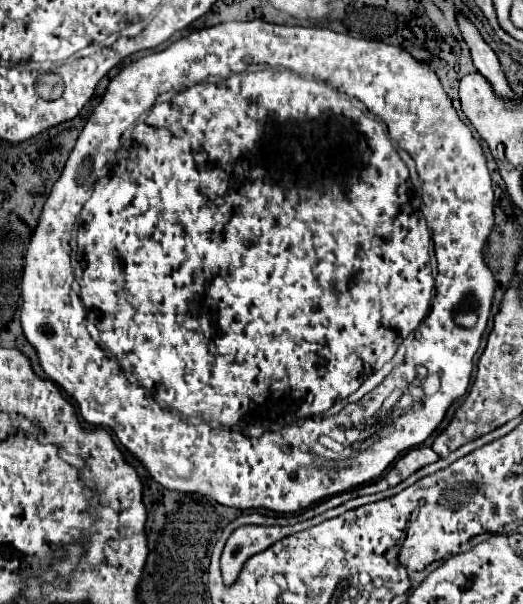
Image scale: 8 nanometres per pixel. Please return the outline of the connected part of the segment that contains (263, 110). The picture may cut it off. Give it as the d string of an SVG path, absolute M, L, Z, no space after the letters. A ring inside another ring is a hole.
M255 19L255 21L245 21L245 22L227 22L227 23L221 23L221 24L218 24L218 25L215 25L215 26L212 26L212 27L204 27L204 28L201 28L201 29L199 29L199 31L191 31L191 33L189 33L189 35L185 35L185 37L181 37L181 39L179 39L179 41L175 41L175 43L171 43L171 45L169 45L169 47L167 47L167 49L165 49L165 51L161 51L161 53L151 53L151 55L147 55L147 57L141 57L141 59L139 59L139 61L135 61L135 63L131 63L131 65L127 65L127 67L123 67L123 69L121 69L121 73L119 73L119 75L117 75L117 77L113 77L113 79L111 79L111 81L109 81L109 85L107 85L107 91L105 91L105 95L103 95L103 97L101 97L101 101L99 101L99 105L97 105L97 107L95 107L95 109L93 109L93 113L91 113L91 117L89 117L89 119L87 119L87 123L85 123L85 127L83 127L83 129L81 129L81 133L79 133L79 139L77 139L77 143L75 143L75 147L73 147L73 151L71 151L71 155L69 155L69 159L67 159L67 163L65 163L65 167L63 167L63 173L61 173L61 177L59 177L59 179L57 179L57 183L55 183L55 185L53 185L53 189L51 189L51 193L49 193L49 197L47 197L47 201L45 201L45 205L43 205L43 211L41 211L41 215L39 215L39 223L37 223L37 227L35 227L35 231L33 231L33 235L31 235L31 241L29 241L29 247L27 247L27 255L25 255L25 267L23 267L23 279L21 279L21 295L23 295L23 309L21 309L21 327L23 327L23 335L25 335L25 339L27 339L27 341L29 341L29 343L31 343L31 345L33 345L33 347L35 347L35 351L37 351L37 357L39 357L39 365L41 365L41 367L43 367L43 371L45 371L45 375L47 375L47 377L49 377L49 379L51 379L51 381L55 381L55 383L57 383L57 385L61 385L61 387L63 387L63 389L65 389L65 393L67 393L67 395L69 395L69 397L71 397L71 399L73 399L73 401L75 401L75 403L77 403L77 407L79 407L79 413L81 413L81 417L83 417L83 419L85 419L85 421L87 421L87 423L89 423L89 425L95 425L95 427L105 427L105 429L111 429L111 431L113 431L113 433L115 433L115 435L117 435L117 439L119 439L119 441L121 441L121 445L123 445L123 447L125 447L125 449L127 449L127 451L129 451L129 453L131 453L131 455L133 455L133 457L135 457L135 459L137 459L137 461L139 461L139 463L141 463L141 465L143 465L143 467L145 467L145 471L147 471L147 473L149 473L149 475L151 475L151 479L153 479L153 481L157 481L157 483L159 483L159 485L161 485L161 487L163 487L163 489L169 489L169 491L179 491L179 493L199 493L199 495L205 495L205 497L209 497L209 499L213 499L213 501L215 501L215 503L219 503L219 505L225 505L225 507L233 507L233 509L241 509L241 511L243 511L243 509L267 509L267 511L275 511L275 513L283 513L283 515L289 515L289 513L299 513L299 511L303 511L303 509L307 509L307 507L311 507L311 505L313 505L313 503L317 503L317 501L321 501L321 499L327 499L327 497L333 497L333 495L339 495L339 493L345 493L345 491L349 491L349 489L353 489L353 487L359 487L359 485L365 485L365 483L371 483L371 481L375 481L375 479L379 479L379 477L381 477L381 475L383 475L383 471L385 471L385 469L387 469L387 467L389 467L389 465L391 465L391 463L393 463L393 461L395 461L395 459L397 459L397 457L399 457L399 455L401 455L401 453L405 453L405 451L409 451L409 449L411 449L411 447L417 447L417 445L421 445L421 443L423 443L423 441L425 441L425 439L427 439L427 437L429 437L429 435L431 435L431 433L433 433L433 431L435 431L435 429L437 429L437 427L439 427L439 423L441 423L441 421L443 421L443 419L445 419L445 413L447 413L447 411L449 411L449 407L451 407L451 405L453 405L453 403L455 403L455 401L457 401L457 399L459 399L459 397L463 397L463 395L465 395L465 391L467 391L467 387L469 387L469 379L471 379L471 371L473 371L473 357L475 357L475 353L477 353L477 349L479 349L479 343L481 343L481 337L483 337L483 331L485 331L485 327L487 327L487 321L489 321L489 313L491 313L491 303L493 303L493 295L495 295L495 287L497 287L497 283L495 283L495 277L493 277L493 273L491 273L491 269L489 269L489 267L487 267L487 265L485 265L485 261L483 261L483 249L485 249L485 245L487 245L487 239L489 239L489 235L491 235L491 229L493 229L493 225L495 225L495 217L493 217L493 207L495 207L495 197L493 197L493 187L491 187L491 177L489 177L489 171L487 171L487 163L485 163L485 155L483 155L483 151L481 151L481 145L479 145L479 141L477 141L477 139L475 139L475 137L473 137L473 133L471 133L471 129L469 129L469 127L467 127L467 125L465 125L465 123L463 123L463 121L461 121L461 119L459 119L459 117L457 117L457 113L455 113L455 109L453 109L453 105L451 105L451 99L449 99L449 97L447 97L447 93L445 93L445 91L443 91L443 87L441 87L441 83L439 83L439 79L437 79L437 75L435 75L435 73L433 73L433 71L431 71L431 69L429 69L429 67L427 67L427 65L423 65L423 63L419 63L419 61L417 61L417 59L415 59L415 57L411 57L411 55L409 55L409 53L407 53L407 51L403 51L403 49L401 49L401 47L393 47L393 45L387 45L387 43L383 43L383 41L381 41L381 40L380 40L380 41L379 41L379 40L374 40L374 39L355 39L355 37L349 37L349 35L341 35L341 33L335 33L335 31L329 31L329 29L319 29L319 27L287 27L287 25L273 25L273 23L267 23L267 21L261 21L261 19ZM299 73L311 73L311 75L313 75L313 77L319 77L319 79L323 79L323 81L327 81L327 83L329 83L329 85L327 85L327 83L321 83L321 81L309 81L309 79L305 79L305 77L301 77L301 75L299 75ZM169 89L177 89L177 91L179 91L179 93L177 93L177 95L175 95L175 97L173 97L173 99L169 99L169 101L163 101L163 103L155 103L155 105L153 105L153 101L155 101L155 97L157 97L157 95L159 95L159 93L165 93L165 91L169 91ZM337 89L343 89L343 93L345 93L345 95L349 95L349 97L357 97L357 99L359 99L359 101L363 101L363 103L365 103L365 107L367 107L367 109L369 109L369 111L371 111L371 113L375 113L375 115L379 115L379 117L381 117L381 119L383 119L383 123L385 123L385 125L387 125L387 127L389 127L389 135L391 135L391 139L393 139L393 141L395 141L395 143L397 143L397 145L399 145L399 147L401 147L401 149L405 149L405 151L407 151L407 153L409 153L409 155L411 155L411 157L413 157L413 159L415 159L415 163L417 163L417 173L419 173L419 179L421 179L421 193L422 193L422 195L421 195L421 197L422 197L422 202L423 202L423 204L422 204L422 208L421 208L421 199L419 199L419 197L417 197L417 195L415 195L415 191L413 191L413 185L411 185L411 179L409 179L409 169L407 169L407 165L405 165L405 163L403 163L403 161L401 161L401 157L399 157L399 153L397 153L397 149L395 149L395 145L393 145L393 141L391 141L391 139L389 139L389 135L387 135L387 131L385 131L385 129L383 129L383 127L381 127L381 123L379 123L379 121L375 121L375 119L369 119L369 117L367 117L367 115L365 115L365 113L363 113L363 111L359 111L359 109L355 109L355 107L353 107L353 105L351 105L351 101L349 101L349 97L345 97L345 95L341 95L341 93L339 93L339 91L337 91ZM149 105L153 105L153 109L151 109L151 111L149 111L149 117L147 117L147 119L145 119L145 121L141 121L141 123L137 123L137 125L135 125L135 129L133 129L133 133L131 133L131 139L133 139L133 141L131 141L131 145L129 145L129 147L123 147L123 149L121 149L121 151L119 151L119 153L117 153L117 149L119 149L119 147L121 147L121 137L123 137L123 133L125 133L125 129L127 129L127 127L129 127L129 125L133 125L133 123L135 123L135 121L137 121L137 117L139 117L139 115L143 115L143 113L145 113L145 109L149 109ZM261 115L265 115L265 123L261 123L261 121L259 121L259 117L261 117ZM115 153L117 153L117 163L115 163L115 167L113 167L113 173L109 173L109 175L107 175L107 177L103 177L103 175L105 175L105 173L107 173L107 171L109 171L109 169L111 169L111 165L113 165L113 157L115 157ZM181 191L183 191L183 193L187 193L187 195L191 195L191 193L193 193L193 201L191 201L191 199L189 199L189 203L185 203L185 205L189 205L189 207L185 207L185 209L183 209L183 207L181 207L181 205L183 205L183 201L181 201ZM75 221L77 221L77 233L76 233L76 244L77 244L77 249L79 249L79 257L78 257L78 263L77 263L77 264L76 264L76 265L75 265L75 266L74 266L74 276L75 276L75 280L74 280L74 281L73 281L73 267L71 267L71 255L69 255L69 253L71 253L71 245L69 245L69 241L71 241L71 225L73 225L73 223L75 223ZM427 223L429 223L429 229L431 229L431 231L433 231L433 249L435 249L435 257L437 257L437 263L439 263L439 267L437 267L437 271L439 271L439 273L437 273L437 277L435 277L435 281L434 281L434 277L433 277L433 273L431 273L431 265L429 265L429 245L431 245L431 233L429 233L429 229L427 229ZM73 282L77 282L77 283L78 283L78 285L79 285L79 288L80 288L80 293L78 293L78 295L75 295L75 293L73 293L73 291L71 291L71 283L73 283ZM433 285L435 285L435 299L433 299L433 305L431 305L431 311L429 311L429 303L431 303L431 291L433 291ZM89 322L92 322L92 323L94 323L94 324L95 324L95 327L97 327L97 329L99 329L99 335L100 335L100 342L99 342L99 343L95 343L95 341L91 341L91 337L89 337L89 333L87 333L87 327L85 327L85 325L87 325L87 326L88 326L88 323L89 323ZM401 341L403 341L403 342L402 342L402 344L403 344L403 345L405 345L405 347L406 347L406 353L405 353L405 358L404 358L404 361L403 361L403 363L401 363L401 364L400 364L400 365L398 365L398 366L396 366L396 367L394 367L394 368L393 368L393 370L392 370L392 372L391 372L391 374L390 374L390 375L389 375L389 376L387 376L387 377L386 377L386 378L385 378L385 379L384 379L384 382L382 382L382 383L381 383L381 384L380 384L380 385L378 385L378 386L377 386L377 387L376 387L376 388L375 388L375 389L379 389L379 387L381 387L381 385L383 385L383 383L385 383L385 381L389 381L389 385L395 385L395 387L397 387L397 389L405 389L405 388L406 388L406 387L407 387L407 386L409 386L409 385L410 385L410 384L411 384L411 382L412 382L412 380L413 380L413 379L414 379L414 377L415 377L415 376L416 376L416 373L415 373L415 367L416 367L416 366L417 366L417 365L423 365L423 367L427 367L427 371L429 371L429 373L435 373L435 375L439 375L439 379L441 379L441 389L439 389L439 391L437 391L437 393L435 393L435 395L431 395L431 397L423 397L423 393L421 393L421 387L417 387L417 395L419 395L419 397L421 397L421 399L417 399L417 405L413 405L413 409L407 409L407 411L405 411L405 413L403 413L403 415L401 415L401 417L399 417L399 419L397 419L397 421L393 421L393 423L391 423L391 425L385 425L385 427L383 427L383 429L381 429L381 431L377 431L377 433L375 433L375 435L371 435L371 439L365 439L365 441L363 441L363 443L347 443L347 439L346 439L346 437L345 437L345 435L343 435L343 429L341 429L341 427L339 427L339 423L337 423L337 419L339 419L339 417L341 417L341 413L345 413L345 409L347 409L347 407L351 407L351 405L355 405L355 403L351 403L351 404L348 404L348 405L347 405L347 406L346 406L346 407L345 407L345 408L344 408L344 409L342 409L342 410L341 410L341 412L339 412L339 413L338 413L338 414L336 414L336 415L334 415L334 416L331 416L331 417L323 417L323 418L322 418L322 419L319 419L319 417L315 417L315 415L321 415L321 413L325 413L325 411L327 411L327 409L329 409L329 407L331 407L331 405L333 405L333 403L335 403L335 401L341 401L341 399L347 399L347 397L349 397L349 395L351 395L351 393L355 393L355 391L357 391L357 389L359 389L359 387L361 387L361 383L363 383L363 381L365 381L365 379L367 379L367 377L369 377L369 375L371 375L371 373L373 373L373 371L377 371L377 369L381 369L381 367L383 367L383 365L385 365L385 363L387 363L387 361L391 361L391 357L393 357L393 355L395 355L395 353L397 353L397 347L399 347L399 345L401 345ZM251 413L261 413L261 415L255 415L255 417L261 417L261 427L265 427L265 431L269 431L269 433L263 433L263 435L261 435L261 437L259 437L259 439L251 439L251 437L245 437L245 435L243 435L243 433L241 433L241 431L242 431L242 430L241 430L241 428L240 428L240 425L241 425L241 422L242 422L242 421L243 421L243 419L245 419L245 417L247 417L247 415L251 415ZM299 419L306 419L306 420L304 420L304 421L303 421L303 425L289 425L289 423L295 423L295 421L299 421Z

